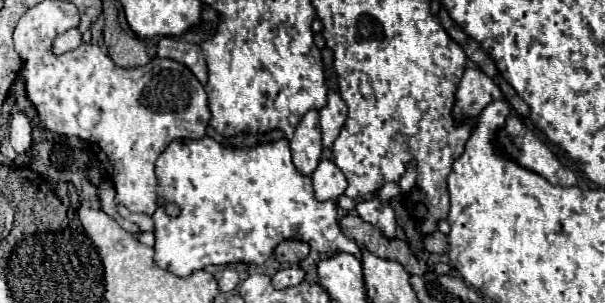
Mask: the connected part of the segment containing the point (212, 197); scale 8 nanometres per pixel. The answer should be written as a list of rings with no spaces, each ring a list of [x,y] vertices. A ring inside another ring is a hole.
[[[204,136],[202,140],[188,142],[172,142],[156,164],[156,174],[160,180],[158,196],[160,200],[172,200],[180,206],[180,214],[176,218],[168,216],[164,208],[154,212],[154,236],[156,236],[156,264],[166,268],[178,276],[190,276],[194,270],[210,266],[210,264],[232,264],[232,262],[248,262],[248,264],[264,264],[268,256],[274,252],[276,244],[294,237],[304,240],[316,252],[340,254],[348,252],[362,260],[362,250],[356,242],[348,240],[336,222],[336,202],[318,202],[312,190],[312,182],[308,176],[296,172],[290,160],[290,144],[288,140],[276,140],[268,144],[258,144],[248,150],[224,148],[216,140]]]

